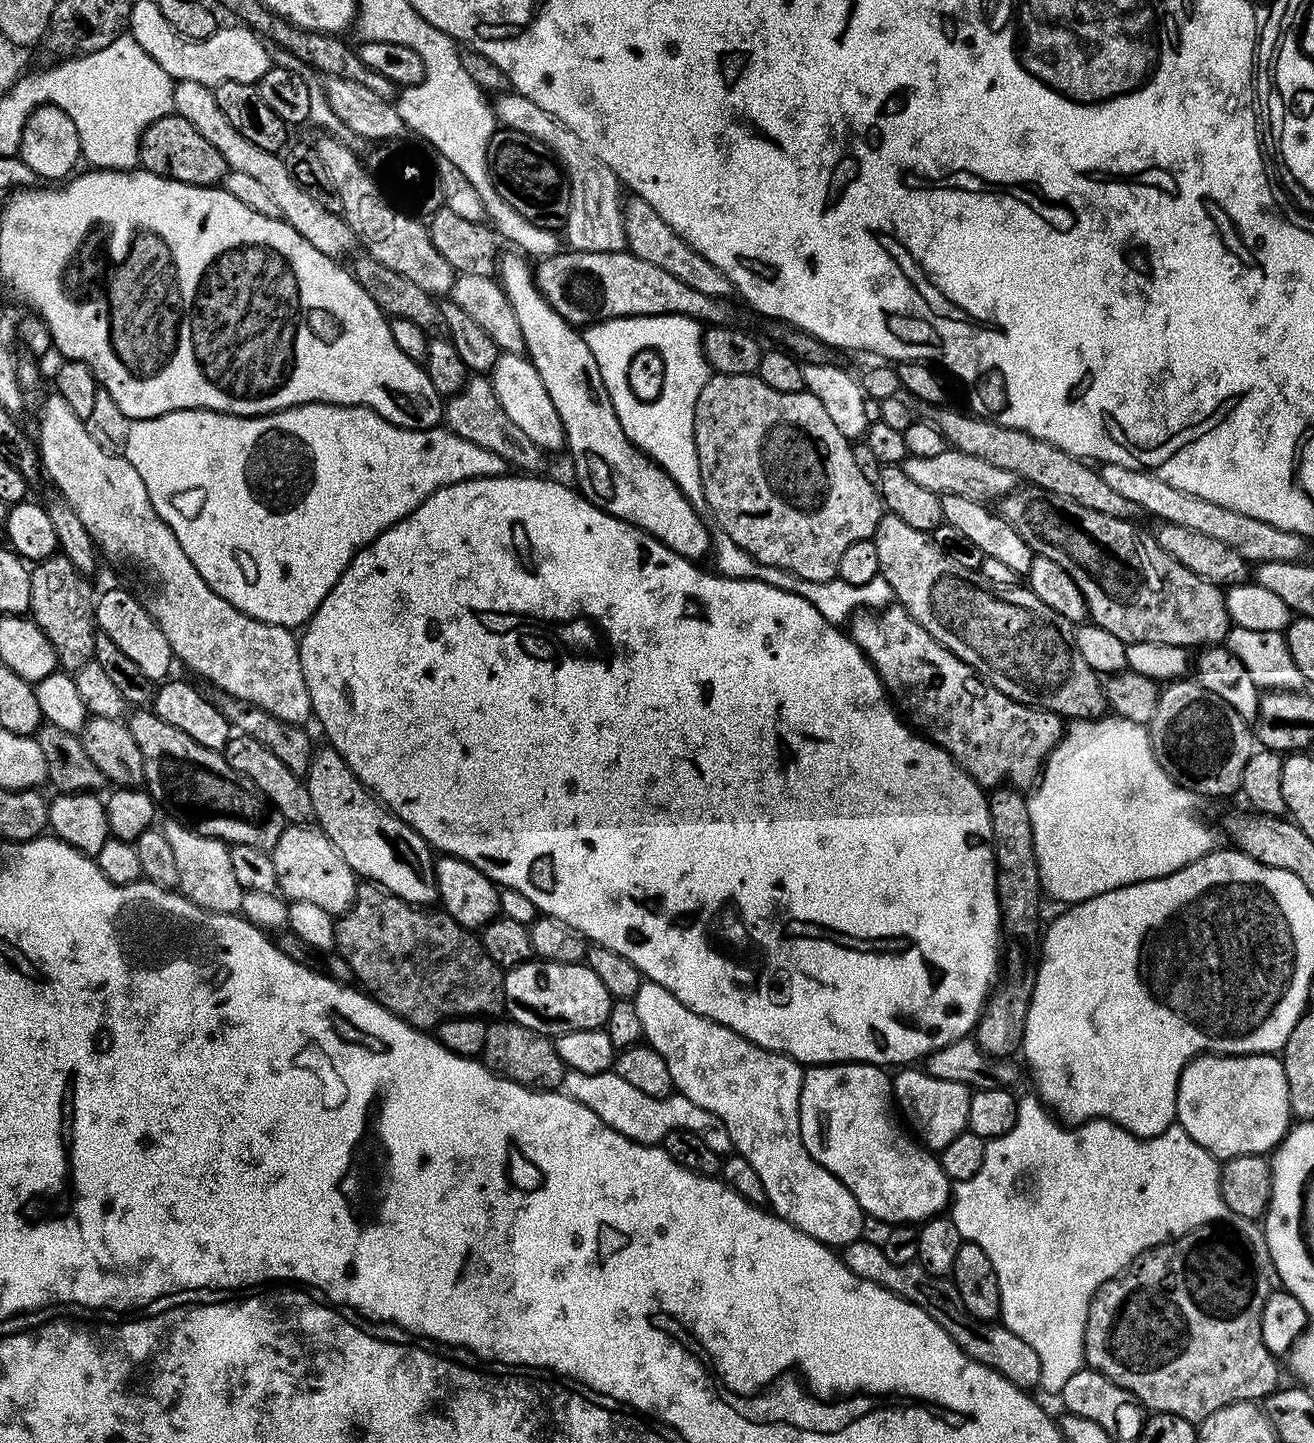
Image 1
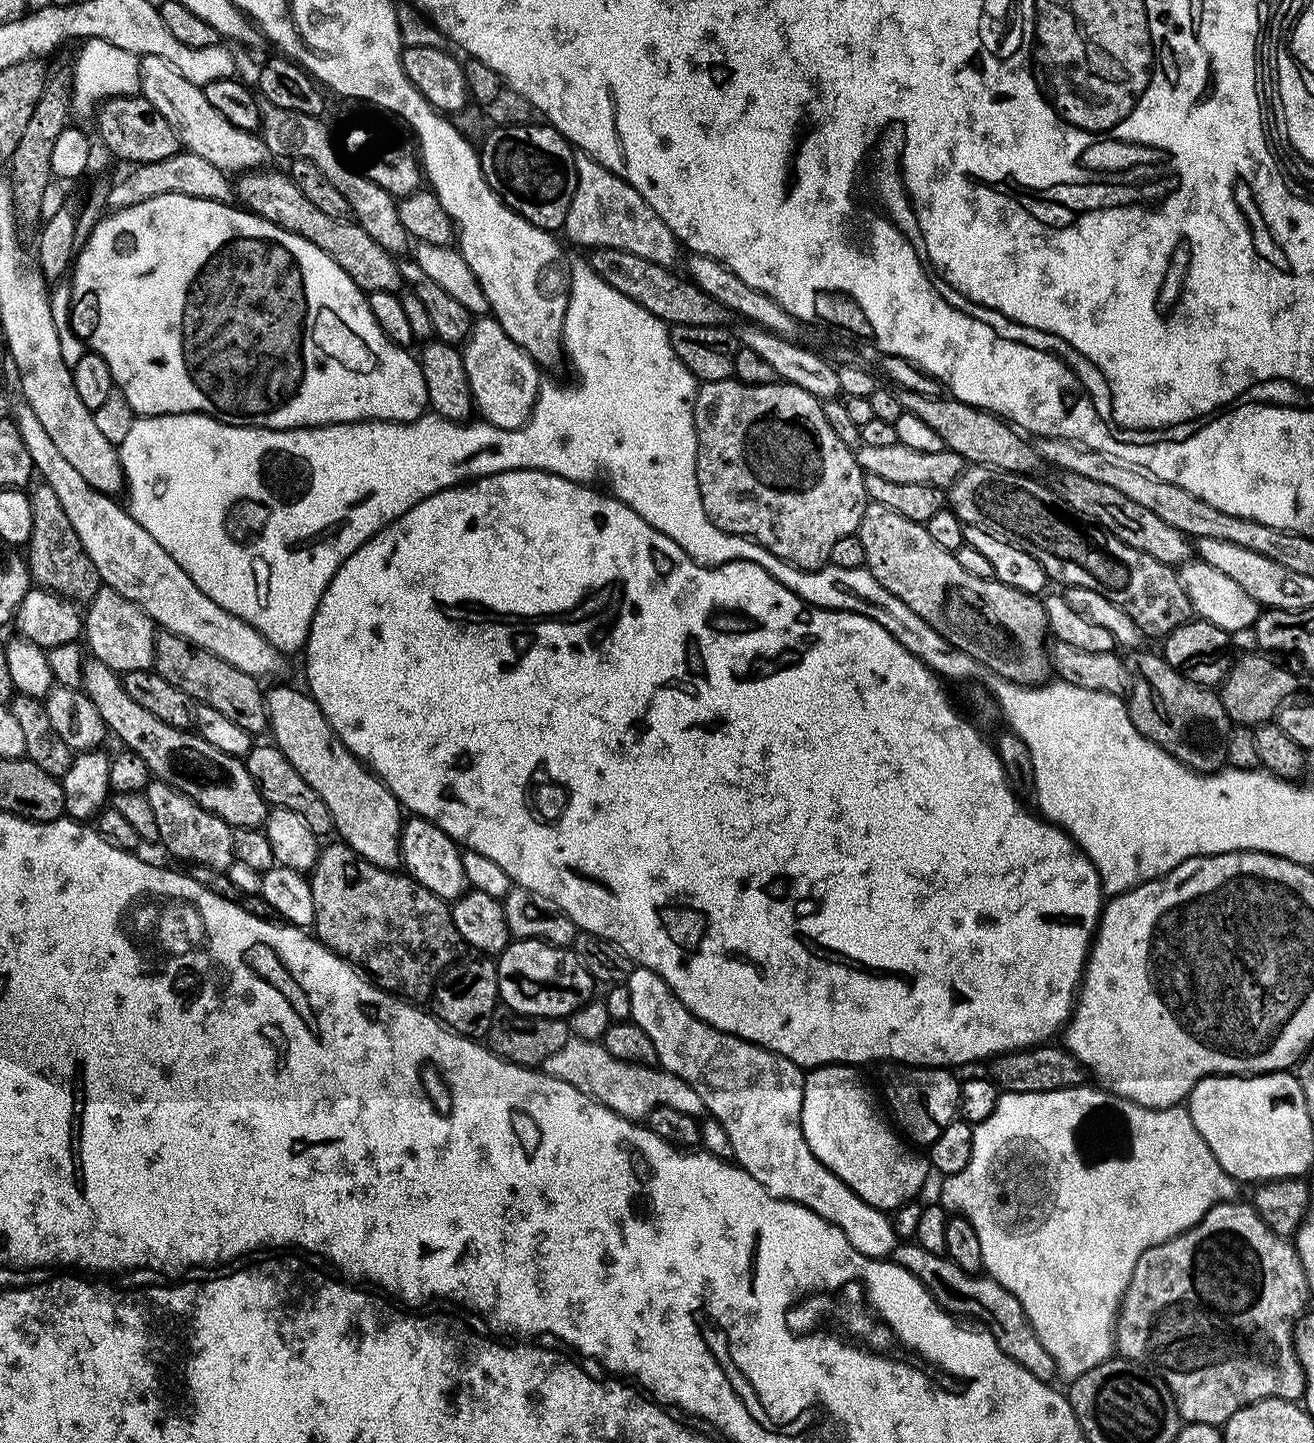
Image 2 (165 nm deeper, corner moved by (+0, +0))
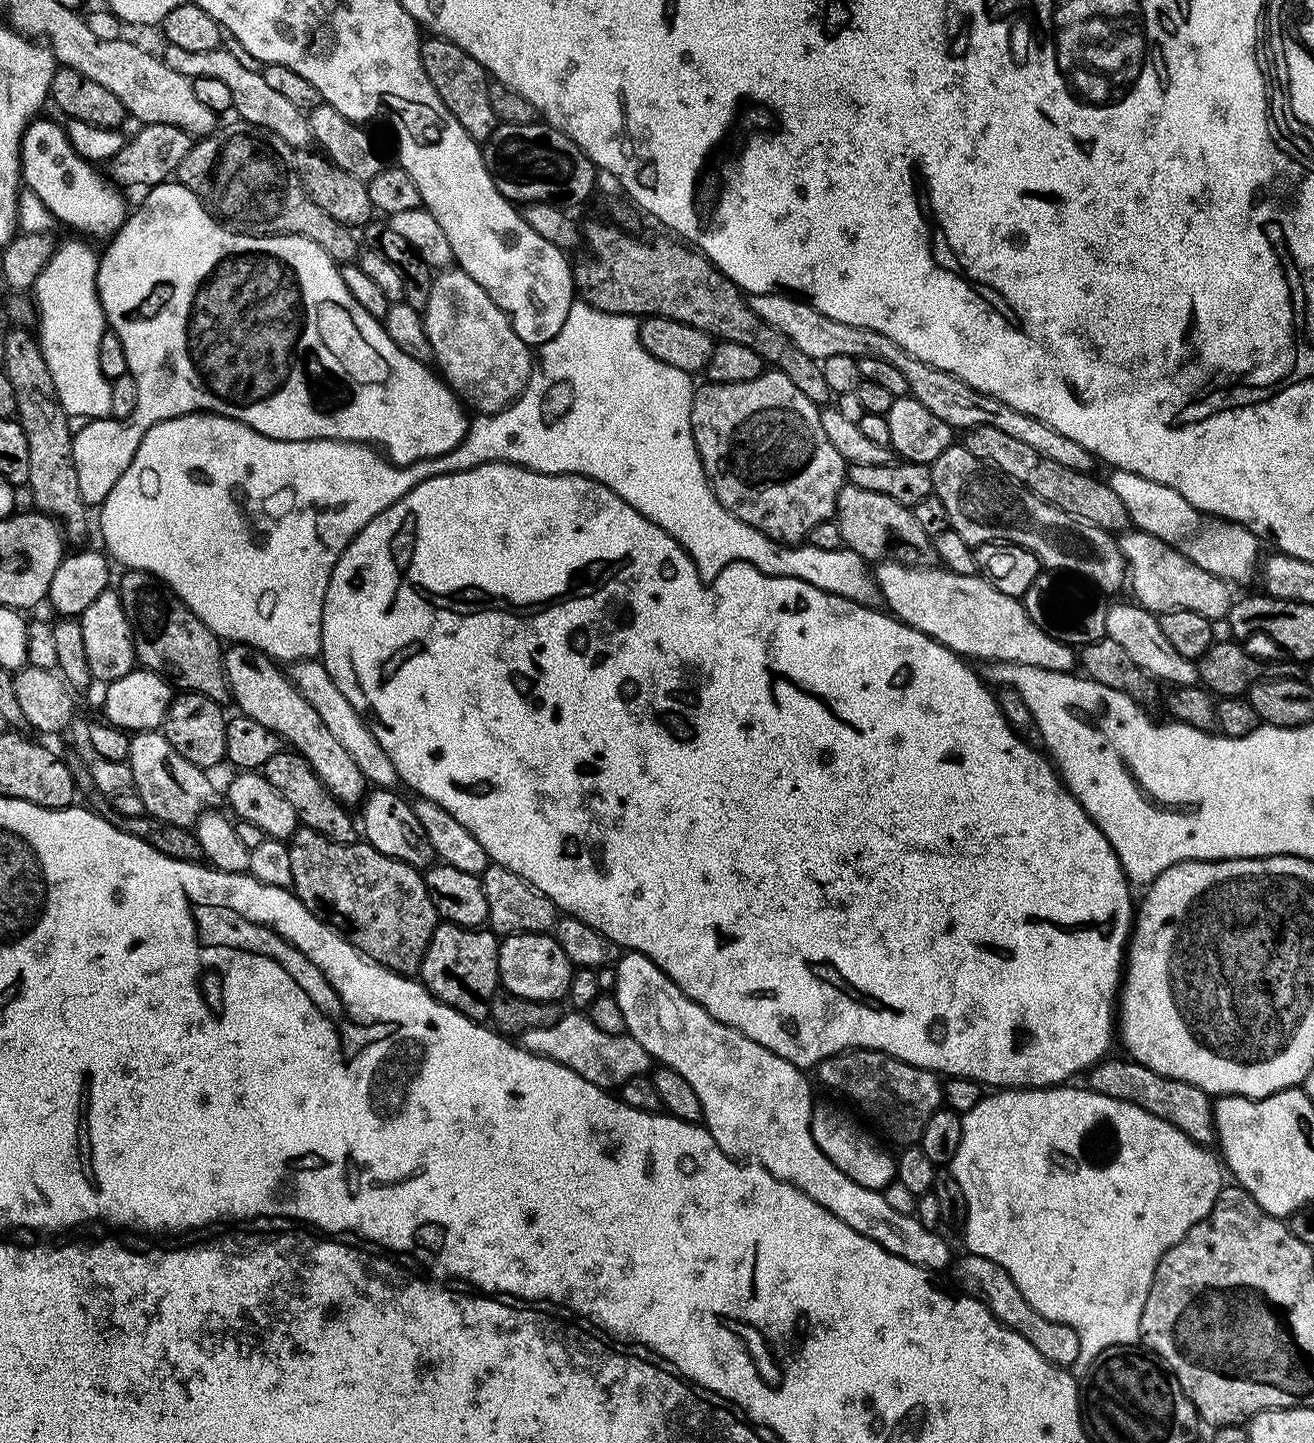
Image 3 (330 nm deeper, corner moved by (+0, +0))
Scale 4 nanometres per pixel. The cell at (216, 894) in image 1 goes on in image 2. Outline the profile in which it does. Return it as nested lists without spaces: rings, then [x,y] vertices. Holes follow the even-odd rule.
[[[153,779],[143,791],[144,797],[154,810],[154,819],[158,822],[159,843],[176,860],[185,860],[188,864],[201,864],[204,868],[213,868],[220,874],[227,873],[234,863],[233,827],[218,814],[210,814],[210,810],[202,810],[198,802],[194,802],[186,794],[174,790],[166,782]]]

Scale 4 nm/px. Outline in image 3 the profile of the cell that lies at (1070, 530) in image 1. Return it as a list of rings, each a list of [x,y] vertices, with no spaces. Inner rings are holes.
[[[954,442],[945,452],[938,454],[938,458],[931,465],[932,490],[935,496],[942,498],[946,505],[948,526],[958,533],[970,545],[978,544],[1017,544],[1030,550],[1040,559],[1045,569],[1055,570],[1060,574],[1077,572],[1085,576],[1089,585],[1095,586],[1101,593],[1116,592],[1126,584],[1126,565],[1124,555],[1120,553],[1120,545],[1114,539],[1113,533],[1103,532],[1098,526],[1078,518],[1074,514],[1066,514],[1058,506],[1038,498],[1028,489],[1010,482],[1003,472],[993,468],[991,464],[982,462],[966,450],[963,443]]]

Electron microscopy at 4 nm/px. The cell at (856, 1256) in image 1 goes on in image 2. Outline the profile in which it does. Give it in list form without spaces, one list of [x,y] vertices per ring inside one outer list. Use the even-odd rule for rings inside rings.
[[[915,1242],[897,1243],[891,1259],[898,1266],[910,1270],[910,1274],[914,1274],[914,1278],[918,1278],[918,1282],[922,1282],[922,1286],[930,1290],[930,1294],[945,1312],[957,1318],[973,1316],[974,1319],[981,1320],[976,1322],[983,1325],[996,1339],[1001,1350],[1010,1358],[1017,1360],[1026,1370],[1030,1370],[1034,1378],[1049,1382],[1057,1379],[1058,1373],[1053,1355],[1038,1340],[1038,1334],[1034,1332],[1026,1318],[1026,1310],[1022,1310],[1022,1302],[1018,1302],[1018,1298],[1014,1298],[1014,1294],[1006,1290],[1006,1286],[1002,1286],[987,1274],[962,1270],[962,1266],[949,1260],[947,1255],[926,1250]]]

